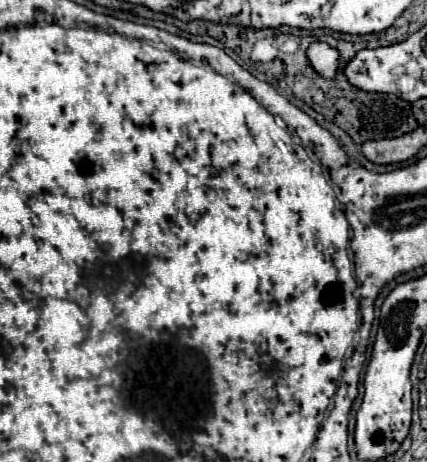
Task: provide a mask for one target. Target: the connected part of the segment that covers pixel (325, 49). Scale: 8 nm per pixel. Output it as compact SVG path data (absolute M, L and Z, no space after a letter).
M314 41L306 49L306 59L310 67L324 79L334 79L340 71L340 51L324 41Z

